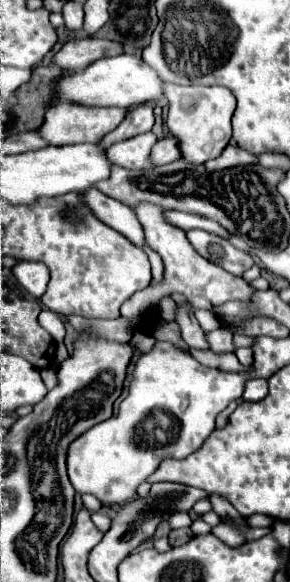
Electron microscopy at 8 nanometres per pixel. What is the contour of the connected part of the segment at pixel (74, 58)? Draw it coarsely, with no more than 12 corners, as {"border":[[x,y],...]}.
{"border":[[103,38],[69,40],[51,60],[79,72],[123,48]]}

